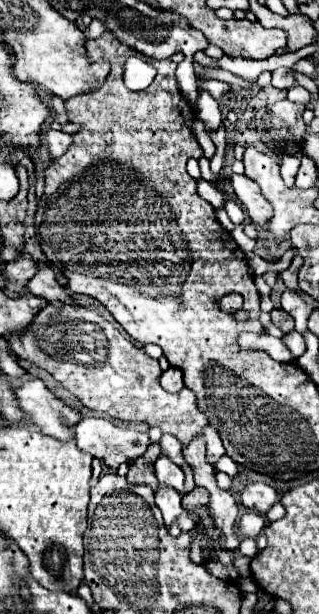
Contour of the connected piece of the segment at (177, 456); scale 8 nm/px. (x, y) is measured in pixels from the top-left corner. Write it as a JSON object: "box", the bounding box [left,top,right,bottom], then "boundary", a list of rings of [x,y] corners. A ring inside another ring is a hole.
{"box":[159,434,196,495],"boundary":[[[163,434],[159,443],[162,451],[166,452],[166,455],[172,460],[172,462],[181,467],[184,471],[185,483],[182,495],[193,490],[196,487],[194,483],[193,470],[184,459],[180,442],[171,434]]]}

